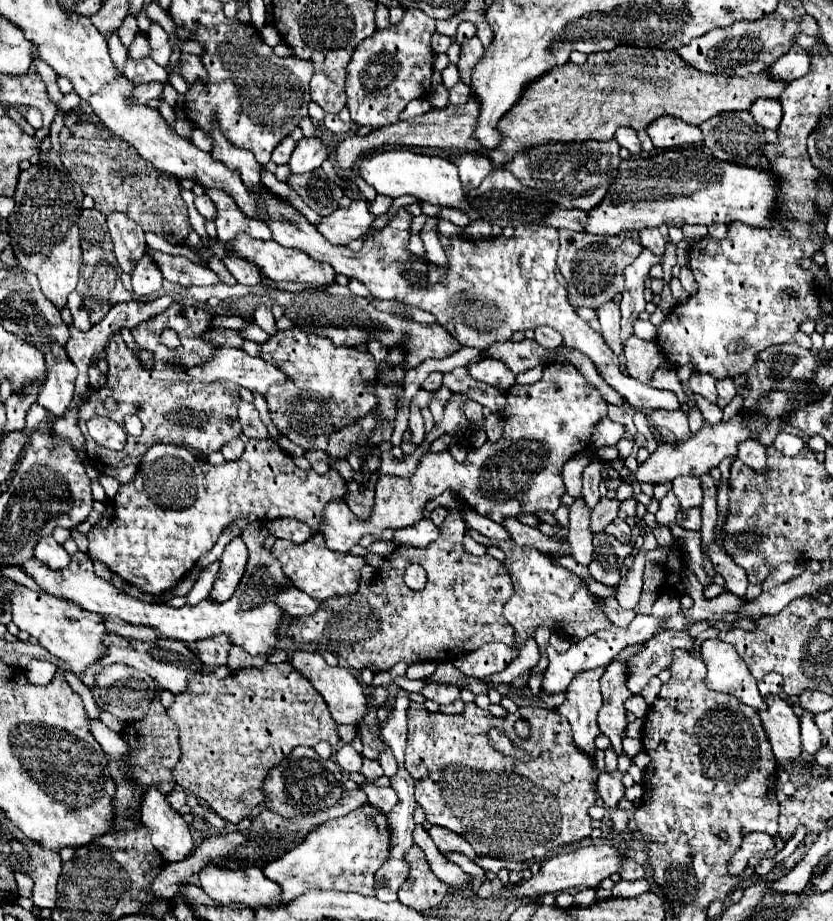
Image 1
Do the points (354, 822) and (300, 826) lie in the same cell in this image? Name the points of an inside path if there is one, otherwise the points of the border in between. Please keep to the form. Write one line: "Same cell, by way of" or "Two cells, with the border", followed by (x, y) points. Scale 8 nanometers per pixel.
Two cells, with the border (264, 867), (267, 863), (282, 857), (293, 847), (303, 843), (307, 835), (321, 825), (321, 823), (348, 815), (357, 807), (368, 803)

